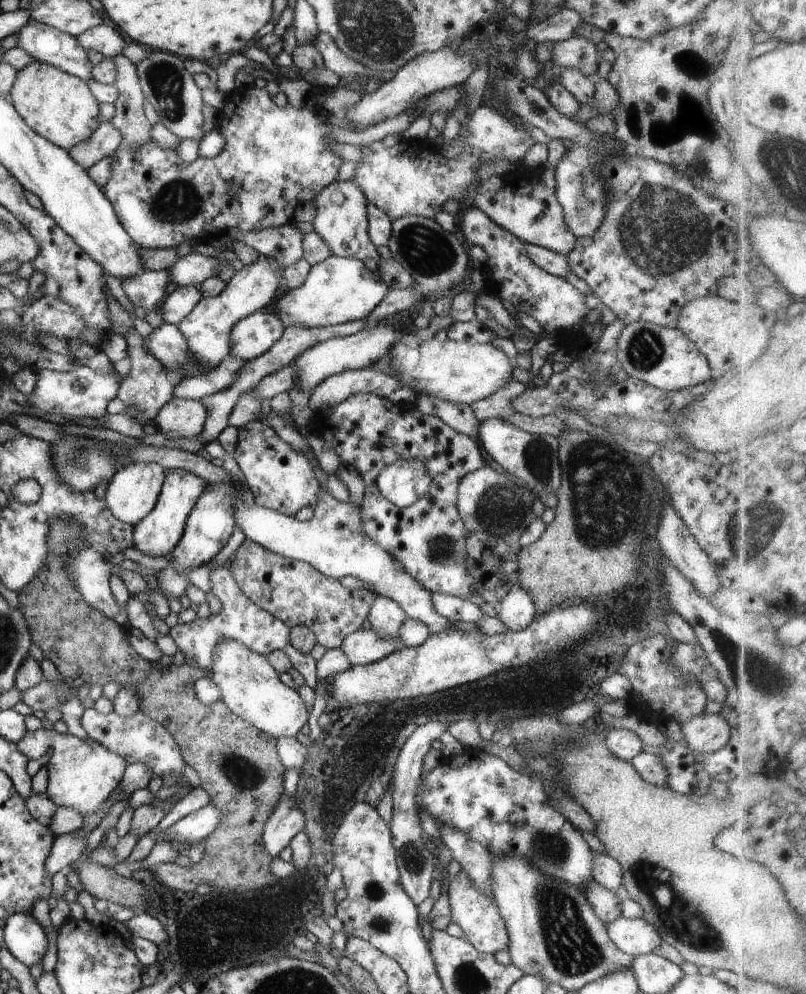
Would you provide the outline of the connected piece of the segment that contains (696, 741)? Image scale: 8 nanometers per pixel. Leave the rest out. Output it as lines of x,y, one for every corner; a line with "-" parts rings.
698,714
680,725
681,740
693,752
714,754
728,744
730,726
719,714

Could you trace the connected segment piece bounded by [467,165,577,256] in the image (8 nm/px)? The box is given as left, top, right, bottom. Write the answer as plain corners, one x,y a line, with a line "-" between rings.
546,165
537,172
515,172
500,176
492,175
473,187
467,204
480,209
498,226
514,234
523,243
547,248
556,254
568,256
576,244
576,237
564,220
562,206
556,198
556,172
554,166

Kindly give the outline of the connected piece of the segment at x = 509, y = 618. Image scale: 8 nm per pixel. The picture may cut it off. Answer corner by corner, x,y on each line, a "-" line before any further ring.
519,586
512,587
496,606
496,617
512,632
526,628
534,620
534,616
539,614
536,604
532,602
532,596

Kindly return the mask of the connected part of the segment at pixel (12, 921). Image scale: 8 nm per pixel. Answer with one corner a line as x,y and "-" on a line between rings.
30,913
10,915
4,924
3,934
6,948
29,969
44,958
48,938

